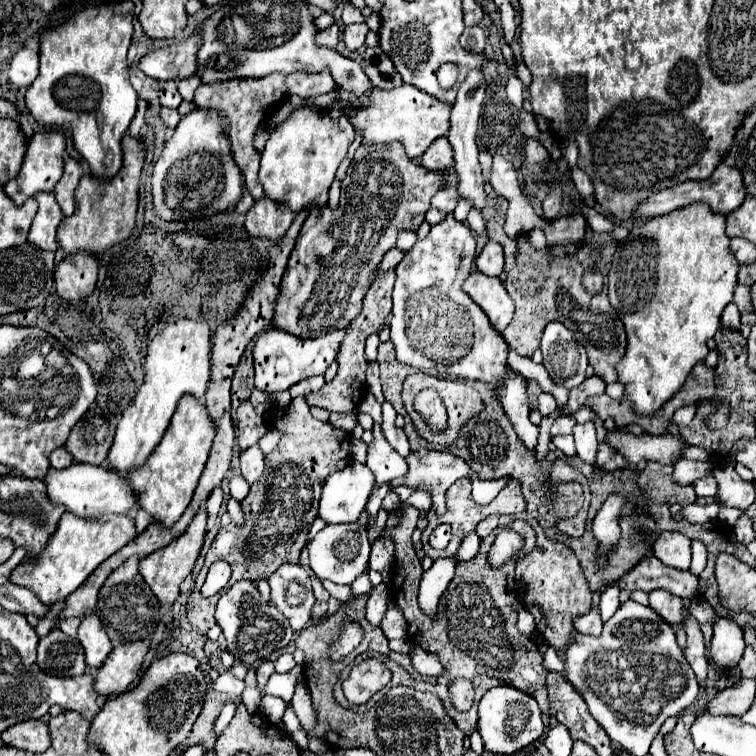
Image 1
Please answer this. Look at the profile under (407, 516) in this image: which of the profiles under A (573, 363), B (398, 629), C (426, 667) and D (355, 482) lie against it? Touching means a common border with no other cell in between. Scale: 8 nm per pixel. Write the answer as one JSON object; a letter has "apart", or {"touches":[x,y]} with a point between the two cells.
{"A":"apart","B":{"touches":[402,614]},"C":{"touches":[434,655]},"D":"apart"}

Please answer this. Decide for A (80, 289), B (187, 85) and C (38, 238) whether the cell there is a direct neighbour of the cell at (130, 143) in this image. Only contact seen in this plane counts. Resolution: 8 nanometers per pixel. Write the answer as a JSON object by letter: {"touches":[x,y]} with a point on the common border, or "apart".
{"A":{"touches":[82,250]},"B":"apart","C":{"touches":[56,230]}}

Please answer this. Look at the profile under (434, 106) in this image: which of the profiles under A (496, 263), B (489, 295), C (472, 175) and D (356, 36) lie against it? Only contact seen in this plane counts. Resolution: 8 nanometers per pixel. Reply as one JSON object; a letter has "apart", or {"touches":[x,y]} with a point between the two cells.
{"A":"apart","B":"apart","C":{"touches":[449,119]},"D":"apart"}

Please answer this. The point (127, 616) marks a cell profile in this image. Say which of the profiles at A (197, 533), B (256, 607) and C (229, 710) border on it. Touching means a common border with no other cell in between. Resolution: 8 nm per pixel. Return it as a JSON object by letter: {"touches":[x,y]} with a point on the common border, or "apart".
{"A":{"touches":[147,583]},"B":"apart","C":"apart"}

